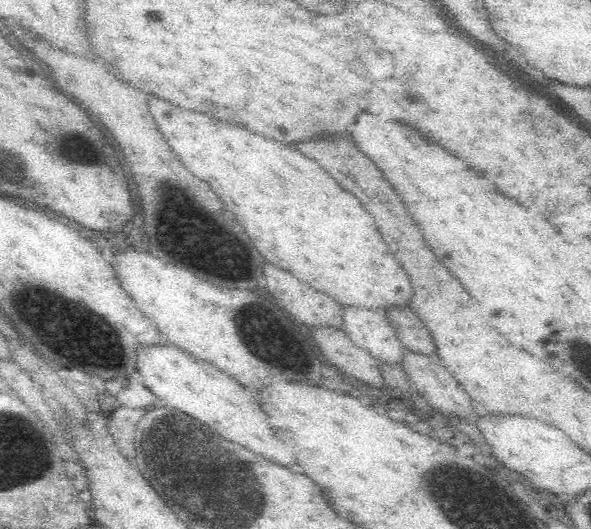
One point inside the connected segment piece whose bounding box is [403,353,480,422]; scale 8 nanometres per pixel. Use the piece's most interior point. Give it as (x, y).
(441, 390)

